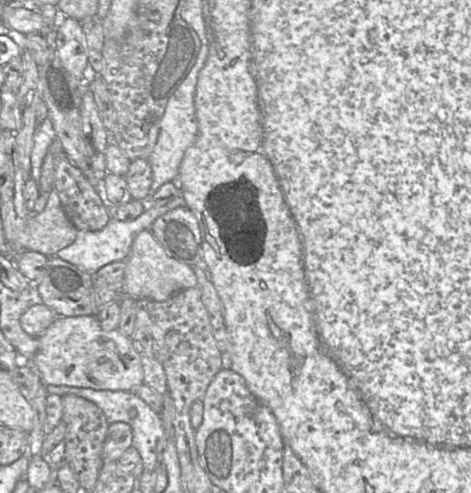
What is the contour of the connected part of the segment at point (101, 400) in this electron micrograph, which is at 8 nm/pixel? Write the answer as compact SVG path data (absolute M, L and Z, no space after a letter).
M46 385L48 394L64 396L73 394L95 403L105 414L109 424L125 422L132 428L132 446L139 452L143 461L143 471L152 472L158 465L156 446L158 441L165 436L161 415L139 398L134 391L123 390L95 390L89 388Z

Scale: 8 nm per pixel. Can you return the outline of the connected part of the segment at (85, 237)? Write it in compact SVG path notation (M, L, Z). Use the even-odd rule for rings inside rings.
M179 188L172 201L161 207L147 206L143 213L133 221L119 221L111 218L106 226L99 231L78 231L75 241L59 250L55 257L77 266L90 275L95 275L101 267L109 263L126 260L130 254L134 238L142 230L150 229L158 217L182 205L185 204Z

